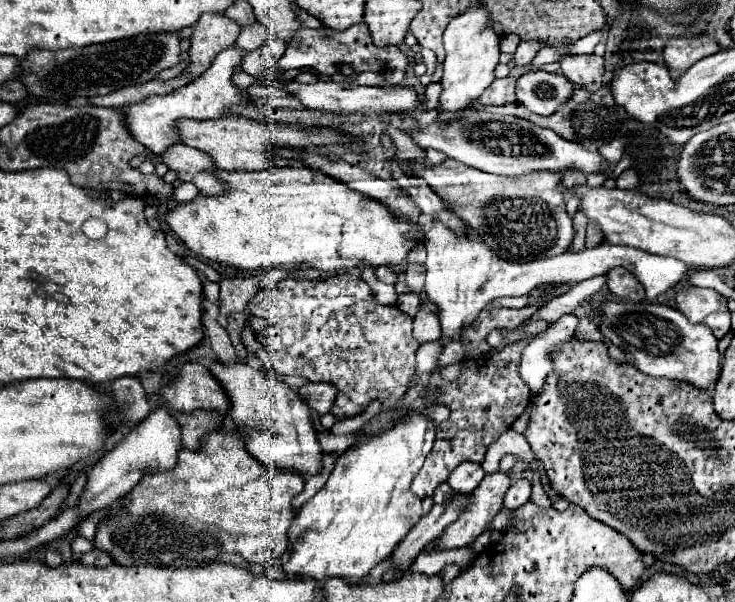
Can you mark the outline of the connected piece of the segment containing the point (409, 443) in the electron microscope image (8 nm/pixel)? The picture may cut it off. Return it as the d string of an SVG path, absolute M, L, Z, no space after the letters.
M411 414L381 436L363 438L357 446L349 448L337 458L335 468L325 486L295 514L295 520L287 532L289 546L287 554L281 556L285 574L299 576L305 580L317 580L319 586L329 578L341 578L349 584L359 584L381 560L389 558L395 546L405 534L421 520L421 498L411 492L411 480L421 470L423 460L431 452L435 442L435 422L423 414Z

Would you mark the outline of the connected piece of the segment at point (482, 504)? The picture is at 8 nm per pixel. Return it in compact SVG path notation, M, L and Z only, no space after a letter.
M505 472L487 474L473 490L473 502L469 504L469 510L463 510L459 518L443 532L443 536L435 540L435 550L469 546L503 508L503 496L509 488L507 482L511 482L511 478Z

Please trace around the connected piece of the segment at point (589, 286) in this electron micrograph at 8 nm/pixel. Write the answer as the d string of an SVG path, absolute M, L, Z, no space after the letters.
M605 274L601 276L595 276L595 278L589 278L581 284L575 284L567 294L559 296L559 298L553 298L545 308L541 308L531 320L537 320L537 318L543 318L545 322L557 322L563 314L569 314L573 312L585 298L593 296L595 292L601 290L601 286L605 284Z

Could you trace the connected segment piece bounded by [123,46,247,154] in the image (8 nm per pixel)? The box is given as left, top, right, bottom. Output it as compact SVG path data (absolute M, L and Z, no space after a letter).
M231 46L231 48L223 50L221 54L217 54L211 68L203 76L199 76L197 80L189 82L187 86L181 86L181 88L173 90L171 94L151 96L151 98L145 98L141 102L125 104L123 118L125 118L125 128L129 130L131 138L135 142L143 144L153 154L161 154L167 146L177 142L177 120L179 118L195 118L195 120L221 118L221 116L229 116L227 110L231 106L247 104L245 94L241 94L231 82L233 68L237 64L241 64L241 60L243 60L243 54L237 50L237 46Z

